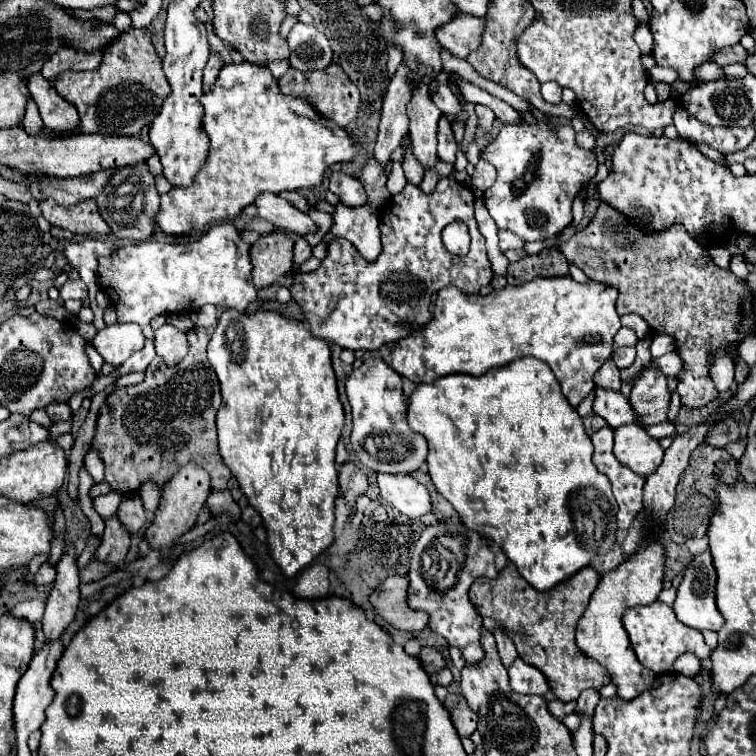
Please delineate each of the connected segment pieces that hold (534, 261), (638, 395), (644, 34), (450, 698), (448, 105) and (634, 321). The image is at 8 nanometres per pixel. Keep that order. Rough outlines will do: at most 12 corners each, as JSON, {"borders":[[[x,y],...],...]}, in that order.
{"borders":[[[559,249],[509,263],[507,283],[569,275]],[[645,365],[629,397],[641,427],[667,421],[663,371]],[[647,24],[633,37],[642,54],[651,53],[653,37]],[[447,695],[459,737],[471,737],[477,729],[477,715],[461,695]],[[437,85],[433,103],[445,115],[459,115],[461,103],[449,85]],[[639,315],[621,316],[622,327],[629,327],[643,339],[649,325]]]}

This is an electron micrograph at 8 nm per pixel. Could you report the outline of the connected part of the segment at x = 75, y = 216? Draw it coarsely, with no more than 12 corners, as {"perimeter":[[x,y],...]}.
{"perimeter":[[53,199],[39,207],[51,225],[75,235],[109,235],[95,199],[61,207]]}

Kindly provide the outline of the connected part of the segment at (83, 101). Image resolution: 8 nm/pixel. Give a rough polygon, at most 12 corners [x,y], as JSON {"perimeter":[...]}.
{"perimeter":[[129,29],[95,71],[65,71],[75,133],[137,135],[169,95],[151,33]]}

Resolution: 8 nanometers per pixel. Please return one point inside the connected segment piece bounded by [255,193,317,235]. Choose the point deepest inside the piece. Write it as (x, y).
(272, 208)

